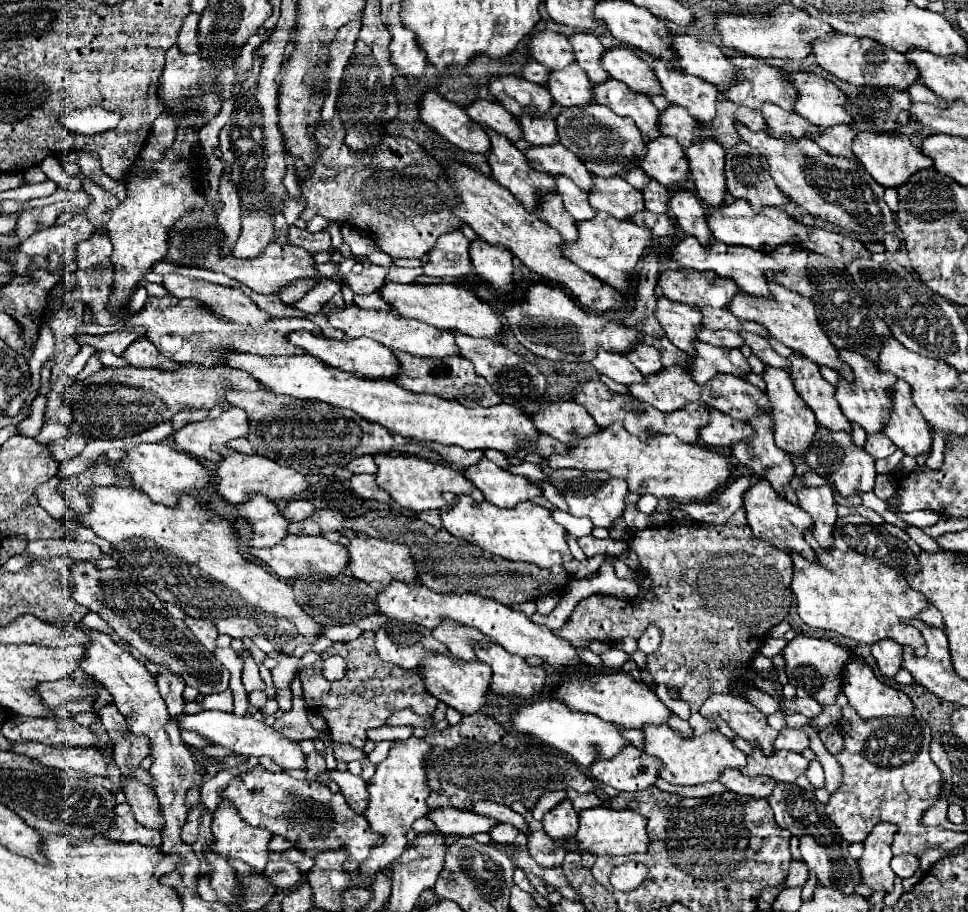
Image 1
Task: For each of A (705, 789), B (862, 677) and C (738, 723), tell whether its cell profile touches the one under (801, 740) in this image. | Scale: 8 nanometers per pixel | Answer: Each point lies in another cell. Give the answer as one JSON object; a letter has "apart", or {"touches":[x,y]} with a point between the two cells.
{"A":"apart","B":"apart","C":{"touches":[774,740]}}

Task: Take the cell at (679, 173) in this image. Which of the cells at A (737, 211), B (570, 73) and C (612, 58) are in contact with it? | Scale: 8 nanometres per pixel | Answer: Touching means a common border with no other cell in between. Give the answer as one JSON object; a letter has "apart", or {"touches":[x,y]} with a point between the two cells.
{"A":"apart","B":"apart","C":"apart"}

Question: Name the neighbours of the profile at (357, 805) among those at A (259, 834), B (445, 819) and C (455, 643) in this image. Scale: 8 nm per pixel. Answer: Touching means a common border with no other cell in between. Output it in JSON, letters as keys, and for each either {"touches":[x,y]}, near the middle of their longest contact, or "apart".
{"A":"apart","B":"apart","C":"apart"}

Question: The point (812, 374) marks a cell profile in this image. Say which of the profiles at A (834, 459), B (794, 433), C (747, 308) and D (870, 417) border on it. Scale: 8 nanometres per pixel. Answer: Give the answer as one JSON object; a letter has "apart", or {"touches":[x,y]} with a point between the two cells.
{"A":{"touches":[835,431]},"B":{"touches":[803,400]},"C":{"touches":[807,358]},"D":{"touches":[839,406]}}

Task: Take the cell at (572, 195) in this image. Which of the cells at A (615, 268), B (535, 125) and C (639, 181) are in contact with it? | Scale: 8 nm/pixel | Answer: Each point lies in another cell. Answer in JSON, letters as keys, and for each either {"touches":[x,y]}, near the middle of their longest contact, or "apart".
{"A":{"touches":[588,219]},"B":"apart","C":"apart"}

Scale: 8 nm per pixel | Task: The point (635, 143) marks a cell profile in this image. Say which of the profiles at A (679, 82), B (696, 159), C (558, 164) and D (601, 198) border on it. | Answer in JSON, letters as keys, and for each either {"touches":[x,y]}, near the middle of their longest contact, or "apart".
{"A":"apart","B":"apart","C":{"touches":[577,157]},"D":{"touches":[609,176]}}

